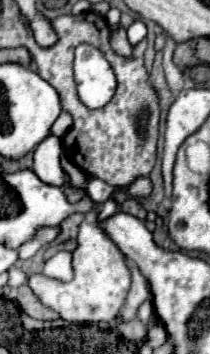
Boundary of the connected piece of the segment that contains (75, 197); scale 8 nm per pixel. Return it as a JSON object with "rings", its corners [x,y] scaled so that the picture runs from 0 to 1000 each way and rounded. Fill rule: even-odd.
{"rings":[[[314,497],[314,514],[295,520],[295,542],[314,548],[314,559],[324,559],[324,571],[371,571],[371,565],[390,565],[400,554],[419,554],[400,537],[381,537],[381,531],[352,531],[352,525],[333,525],[333,514],[324,514],[324,497]]]}

